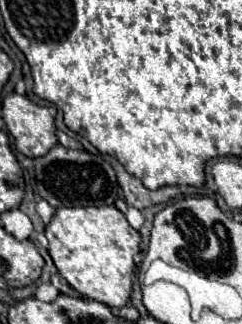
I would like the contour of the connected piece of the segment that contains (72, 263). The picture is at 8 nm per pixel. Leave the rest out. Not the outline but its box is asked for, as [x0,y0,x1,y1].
[45,206,141,308]

